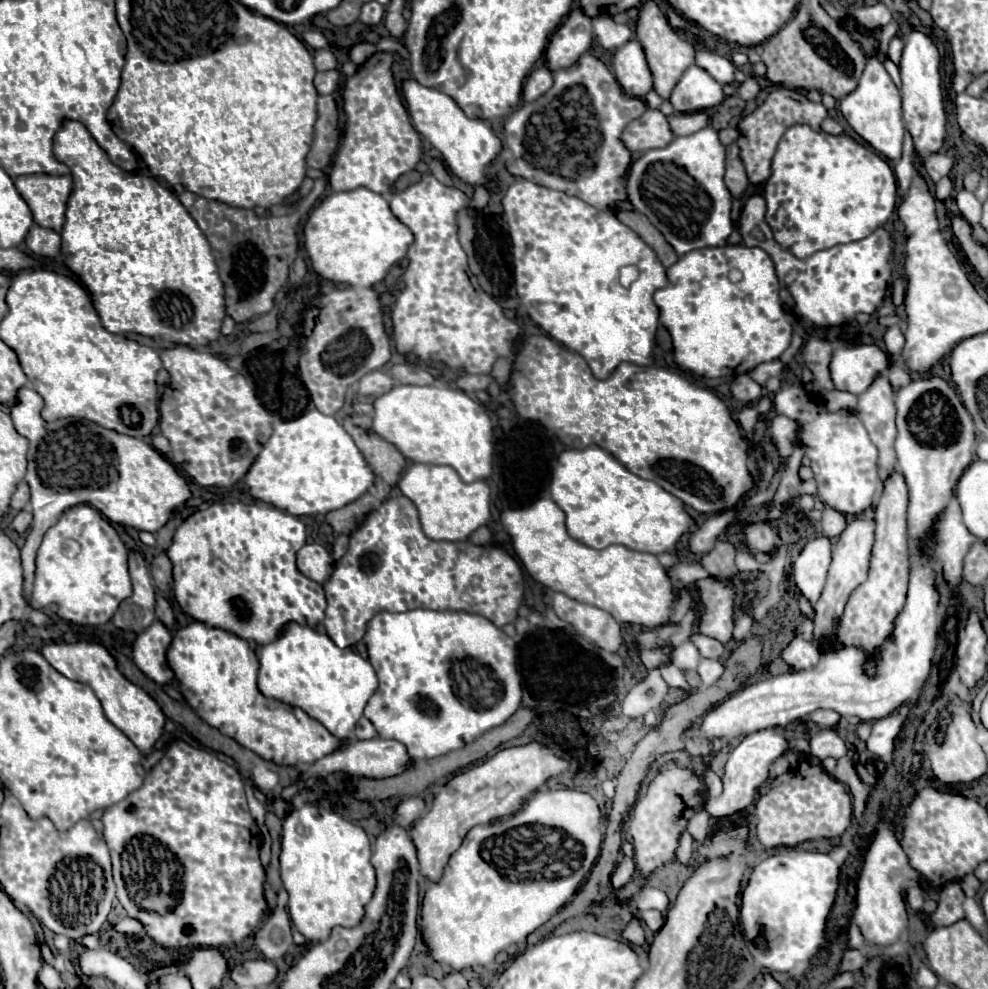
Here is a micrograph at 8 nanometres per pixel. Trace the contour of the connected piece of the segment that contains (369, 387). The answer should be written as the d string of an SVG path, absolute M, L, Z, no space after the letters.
M374 370L360 378L358 392L362 396L376 396L376 394L384 394L384 390L390 390L392 386L394 386L394 382L392 382L392 378L388 378L388 374L384 370Z

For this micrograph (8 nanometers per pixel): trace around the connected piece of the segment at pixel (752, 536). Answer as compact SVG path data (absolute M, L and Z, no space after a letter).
M752 522L752 524L744 524L742 534L746 536L746 542L752 548L758 548L762 552L770 552L776 548L776 532L772 528L770 522Z

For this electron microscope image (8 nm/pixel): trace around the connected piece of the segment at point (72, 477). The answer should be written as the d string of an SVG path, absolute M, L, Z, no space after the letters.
M20 388L18 404L10 410L16 432L28 440L26 482L32 494L34 522L22 546L24 600L32 602L34 558L44 532L58 522L58 516L76 504L88 504L102 512L112 524L132 526L144 532L160 530L174 510L180 510L192 496L184 476L150 444L116 430L102 428L82 418L60 418L46 422L40 416L40 394Z

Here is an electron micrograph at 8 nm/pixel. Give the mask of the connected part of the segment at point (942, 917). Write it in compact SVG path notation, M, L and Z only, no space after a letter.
M948 882L948 886L944 886L940 890L940 900L938 900L936 912L930 916L932 924L938 928L938 926L952 926L958 920L964 920L964 910L962 910L964 898L966 896L964 896L960 884Z

